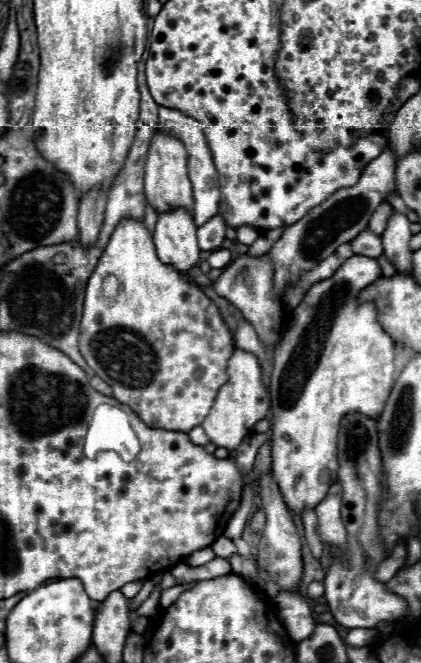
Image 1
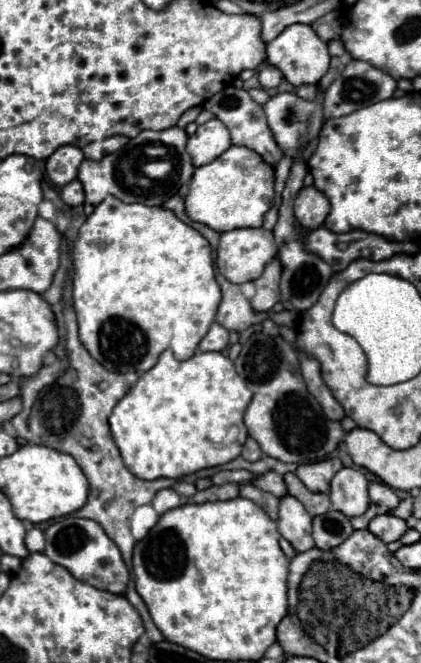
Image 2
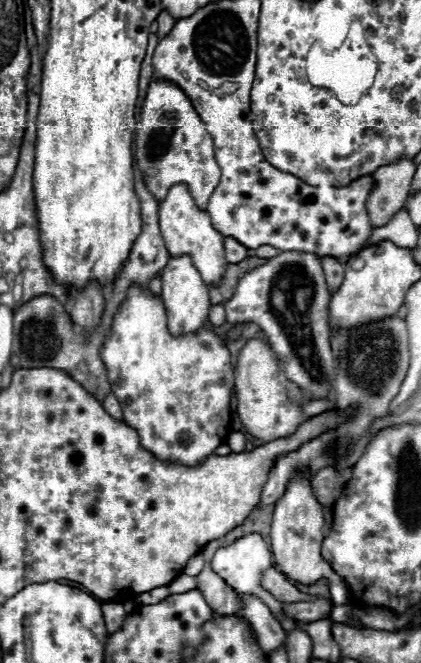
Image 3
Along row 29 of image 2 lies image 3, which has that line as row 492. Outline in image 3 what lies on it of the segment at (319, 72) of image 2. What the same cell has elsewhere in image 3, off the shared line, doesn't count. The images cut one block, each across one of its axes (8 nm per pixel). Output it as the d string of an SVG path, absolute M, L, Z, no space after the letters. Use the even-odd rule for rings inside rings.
M300 472L286 488L284 496L276 502L276 510L274 510L274 520L272 520L272 530L270 530L270 540L272 540L272 554L276 560L276 566L280 568L280 572L294 582L300 584L314 584L322 578L330 578L336 576L334 570L328 566L328 562L322 558L320 554L320 546L324 540L322 534L322 506L316 502L310 482L306 480L306 476Z

